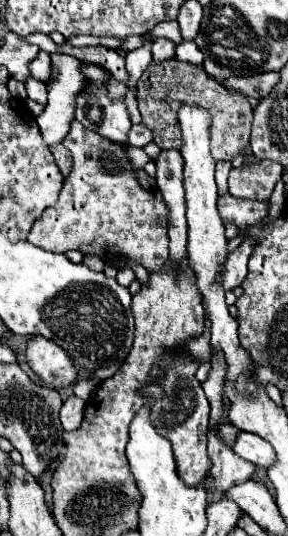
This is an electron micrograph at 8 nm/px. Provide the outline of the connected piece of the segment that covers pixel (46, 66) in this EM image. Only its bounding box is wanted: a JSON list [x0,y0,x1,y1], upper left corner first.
[29,52,51,82]

